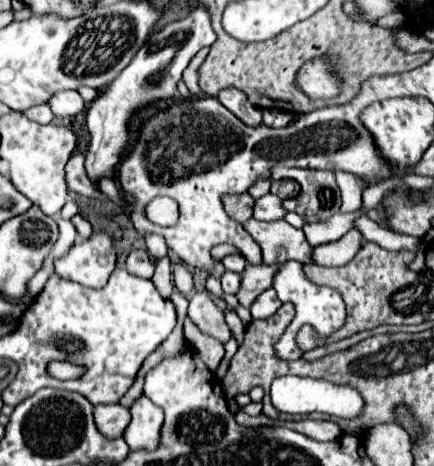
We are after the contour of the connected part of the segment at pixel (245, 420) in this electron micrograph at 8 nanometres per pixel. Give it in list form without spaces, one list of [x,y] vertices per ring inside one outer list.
[[[238,411],[238,413],[236,413],[236,421],[238,421],[238,425],[242,425],[242,427],[260,427],[260,425],[274,427],[274,425],[282,425],[282,423],[278,423],[278,421],[274,421],[274,419],[268,419],[268,417],[264,417],[264,415],[250,417],[250,415],[242,413],[242,411]]]

